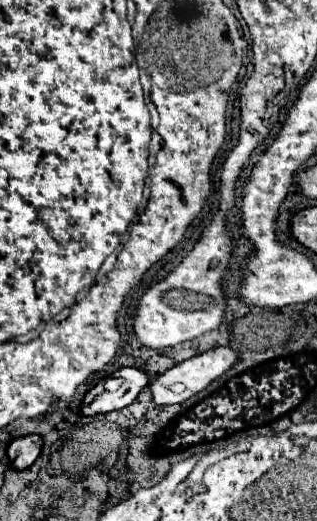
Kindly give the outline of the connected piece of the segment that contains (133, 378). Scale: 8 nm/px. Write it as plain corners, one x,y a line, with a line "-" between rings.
123,367
99,381
81,401
81,415
97,415
131,405
149,385
151,375
137,367

